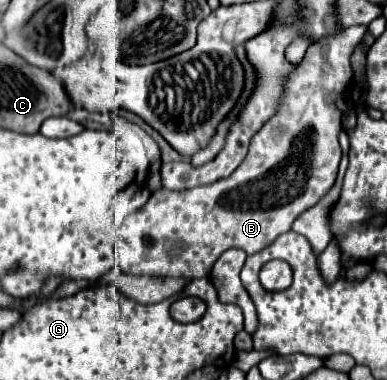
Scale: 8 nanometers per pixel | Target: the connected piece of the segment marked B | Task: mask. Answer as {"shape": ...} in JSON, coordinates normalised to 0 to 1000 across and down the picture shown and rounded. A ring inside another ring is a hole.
{"shape":[[[912,66],[897,71],[886,87],[876,87],[871,97],[845,97],[840,108],[809,113],[793,129],[793,145],[783,155],[783,166],[773,171],[773,182],[757,192],[757,203],[747,203],[742,224],[736,224],[736,276],[726,276],[726,297],[711,297],[654,361],[649,361],[649,382],[643,382],[643,408],[633,413],[633,424],[587,466],[571,476],[556,476],[545,487],[530,492],[504,492],[504,497],[483,497],[483,503],[432,503],[432,497],[411,497],[390,513],[390,524],[354,550],[349,561],[339,561],[323,587],[307,597],[302,613],[302,639],[297,639],[297,666],[307,676],[307,708],[328,724],[385,724],[385,729],[468,729],[468,734],[519,734],[519,729],[540,729],[550,692],[566,682],[566,671],[587,655],[628,655],[638,671],[669,666],[680,661],[690,645],[700,645],[726,613],[742,613],[757,592],[757,582],[793,550],[804,550],[809,539],[824,534],[824,524],[835,513],[850,508],[850,497],[860,492],[866,471],[871,471],[871,445],[876,445],[876,424],[881,424],[881,387],[871,371],[871,355],[886,345],[881,334],[881,292],[866,282],[866,261],[881,250],[881,239],[891,239],[902,229],[907,213],[907,171],[902,171],[902,139],[912,129],[897,129],[897,118],[917,118],[922,108],[938,103],[948,82],[948,66]]]}

